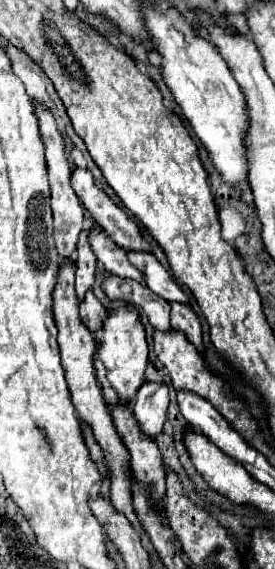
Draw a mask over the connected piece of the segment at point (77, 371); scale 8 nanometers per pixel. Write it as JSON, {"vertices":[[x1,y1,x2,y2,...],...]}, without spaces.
{"vertices":[[61,258,61,268,57,274,57,284,53,288,53,318,59,330,57,342,61,348,61,364,65,368,65,378,71,390,71,398,75,404,75,410,81,420,85,420,91,428,93,434,97,436,97,442,105,448,105,460,109,460,109,480,111,480,111,502,113,506,123,512,129,522,135,528,141,528,141,522,137,520,131,504,131,492,129,492,129,452,125,452,125,446,121,444,121,438,117,436,117,430,113,428,113,418,109,416,109,410,105,408,103,400,103,390,95,378,95,368,93,368,93,354,95,354,95,340,93,334,85,328,85,324,79,318,79,300,73,288,75,280,75,262,71,258]]}

